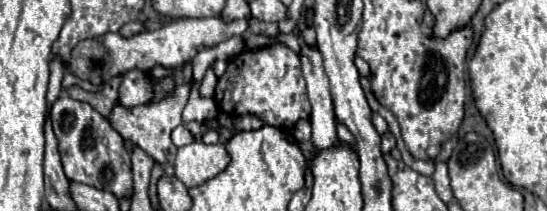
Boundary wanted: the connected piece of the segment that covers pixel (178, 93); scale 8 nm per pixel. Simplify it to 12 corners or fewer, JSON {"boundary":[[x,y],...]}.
{"boundary":[[192,79],[154,103],[114,107],[110,123],[156,163],[174,163]]}

